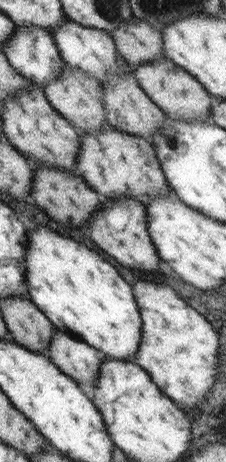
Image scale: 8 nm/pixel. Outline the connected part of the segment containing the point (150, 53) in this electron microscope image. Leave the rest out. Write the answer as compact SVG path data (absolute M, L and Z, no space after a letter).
M135 16L112 34L119 51L134 66L165 58L165 36L155 25Z

